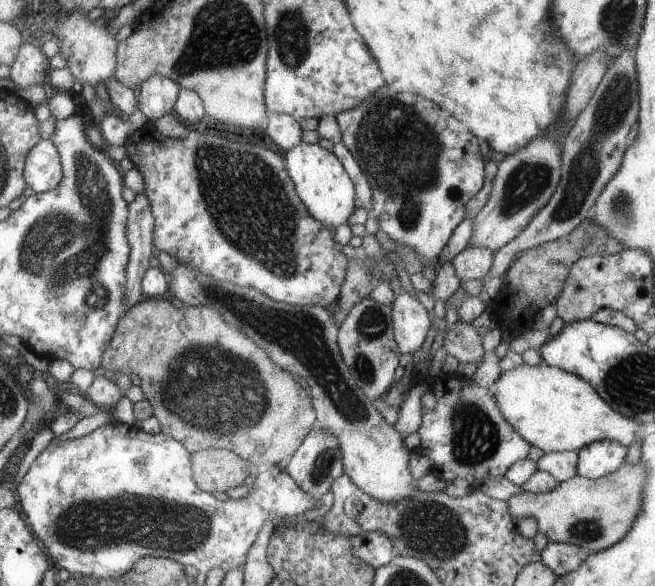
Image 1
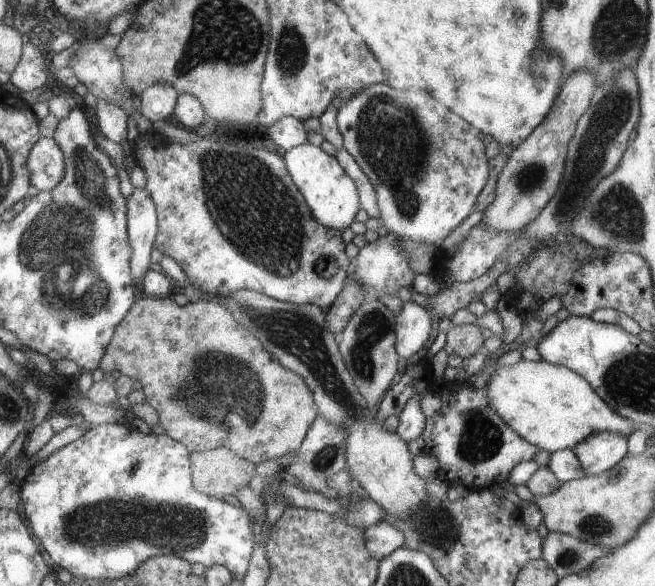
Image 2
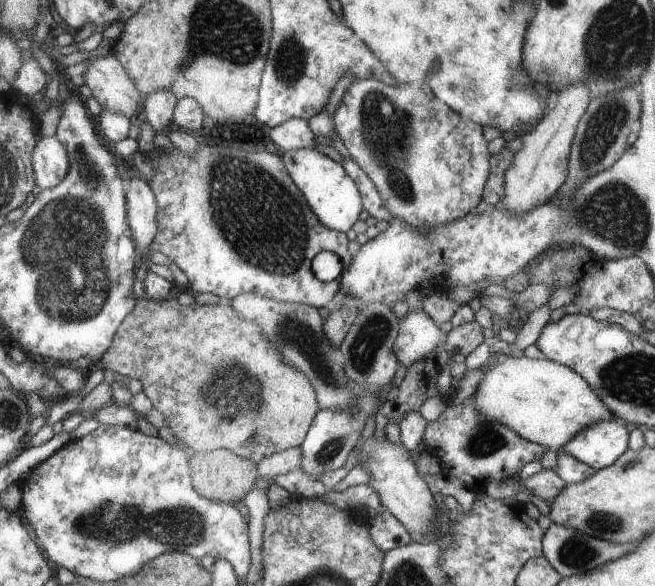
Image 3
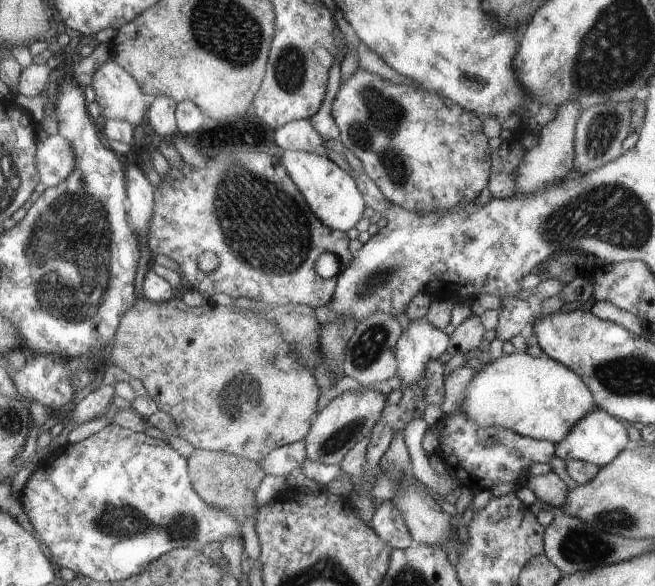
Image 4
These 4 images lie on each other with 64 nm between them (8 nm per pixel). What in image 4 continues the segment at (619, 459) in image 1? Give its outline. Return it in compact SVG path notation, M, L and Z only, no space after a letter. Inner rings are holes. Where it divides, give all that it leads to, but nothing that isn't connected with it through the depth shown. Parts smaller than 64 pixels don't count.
M595 408L593 412L589 412L589 416L585 416L575 424L575 428L567 434L567 438L561 440L561 444L557 444L557 456L565 462L579 460L579 462L591 462L605 468L613 464L613 460L617 460L621 452L625 452L627 442L629 442L629 434L623 420L619 420L617 416L613 416L603 408Z

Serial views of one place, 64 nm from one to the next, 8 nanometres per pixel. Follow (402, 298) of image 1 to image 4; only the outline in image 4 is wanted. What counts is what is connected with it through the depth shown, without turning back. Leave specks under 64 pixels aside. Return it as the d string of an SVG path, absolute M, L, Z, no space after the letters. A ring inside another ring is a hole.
M413 320L397 344L399 378L403 380L401 392L415 388L429 368L429 362L437 360L451 348L451 336L429 320Z

